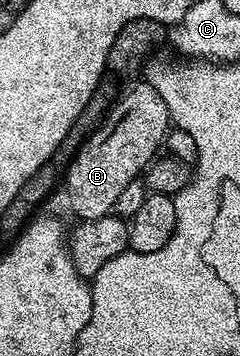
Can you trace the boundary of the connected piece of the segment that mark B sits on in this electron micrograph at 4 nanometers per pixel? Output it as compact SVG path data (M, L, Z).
M144 82L141 88L132 88L128 93L125 91L67 165L68 204L73 214L80 216L76 218L81 221L97 220L109 215L116 207L118 194L122 194L130 182L137 180L161 151L169 131L166 102L158 90Z

